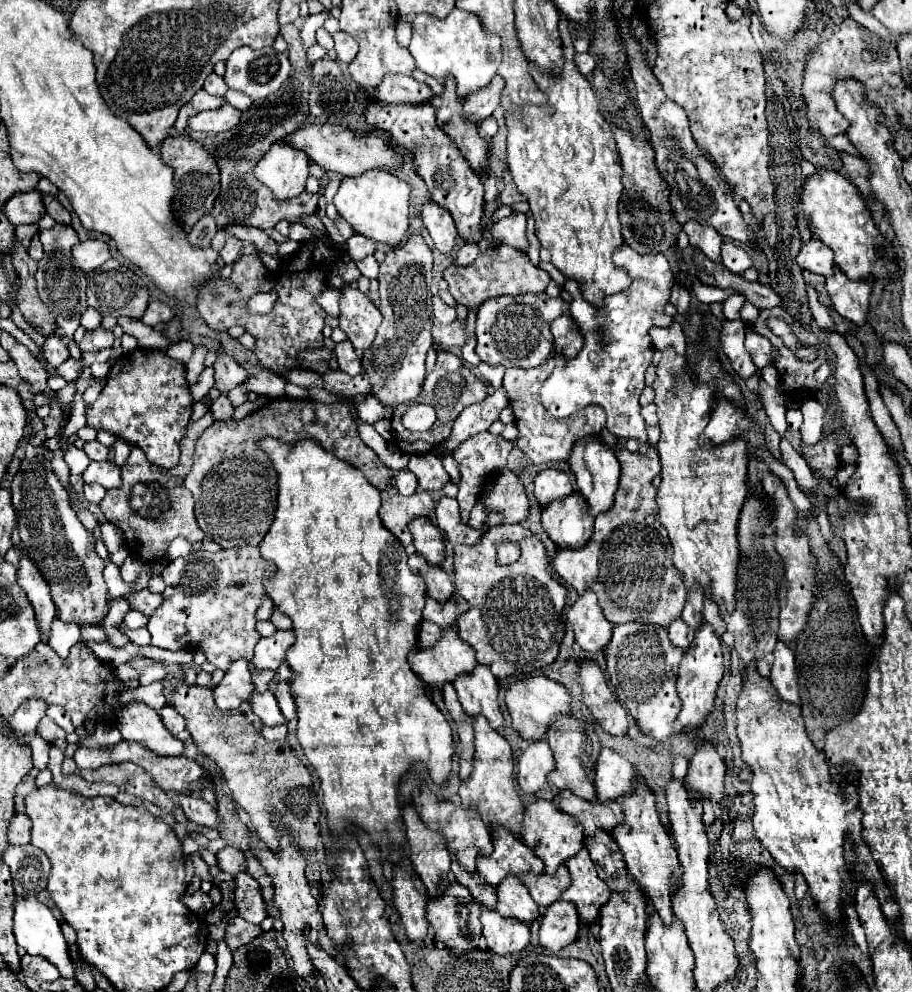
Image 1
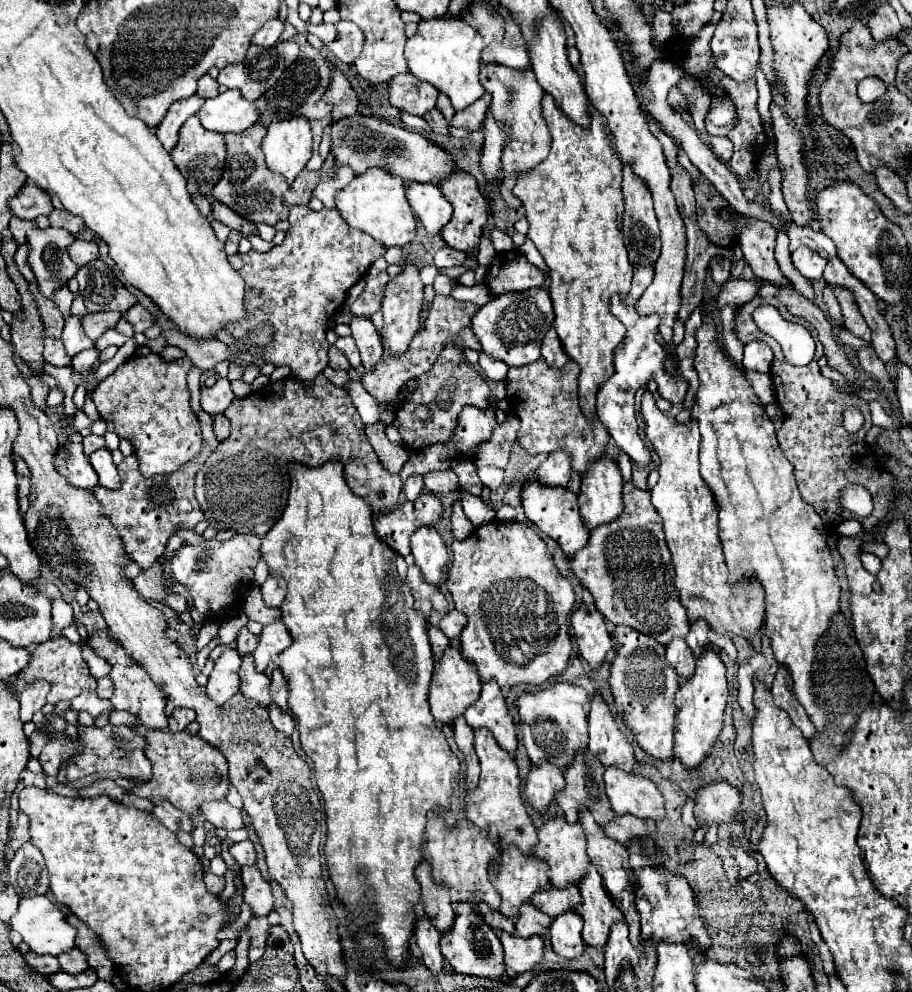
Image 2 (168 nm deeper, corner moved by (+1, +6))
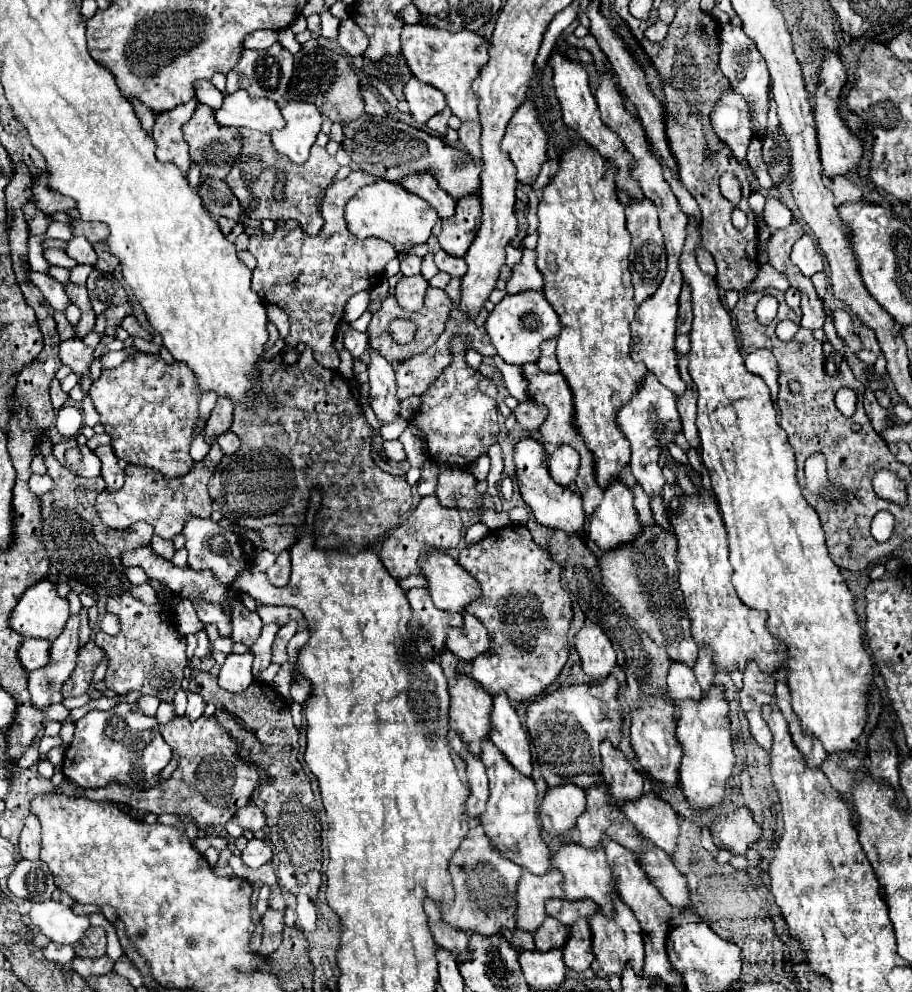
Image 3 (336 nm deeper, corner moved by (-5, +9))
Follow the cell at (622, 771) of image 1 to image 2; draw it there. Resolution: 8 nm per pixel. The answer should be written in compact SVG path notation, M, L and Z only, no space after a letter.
M606 768L604 782L616 814L632 814L642 820L652 820L654 824L664 820L664 798L652 780L636 772L628 774L618 768Z

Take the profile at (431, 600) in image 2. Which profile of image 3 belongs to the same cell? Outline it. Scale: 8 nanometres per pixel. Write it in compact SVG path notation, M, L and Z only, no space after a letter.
M412 587L408 591L408 601L412 605L412 621L410 621L410 629L412 629L412 635L416 637L416 647L418 647L418 653L420 657L434 657L442 647L444 647L444 641L446 641L446 629L448 627L458 627L462 625L462 615L460 613L452 613L452 611L442 611L438 609L432 601L430 601L430 593L426 587Z

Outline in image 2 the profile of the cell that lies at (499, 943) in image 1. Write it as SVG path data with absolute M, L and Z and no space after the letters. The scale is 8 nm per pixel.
M498 932L500 942L504 946L504 962L514 974L524 974L536 968L538 962L544 958L544 942L540 936L532 938L518 938L508 936L506 932Z

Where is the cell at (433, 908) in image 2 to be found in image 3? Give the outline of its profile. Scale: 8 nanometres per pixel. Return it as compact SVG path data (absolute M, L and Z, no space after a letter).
M428 897L424 899L424 909L428 915L428 925L430 925L434 941L440 947L448 949L458 961L462 961L462 957L466 957L466 953L468 953L468 935L456 927L450 929L450 925L442 921L440 909L432 899L428 899Z

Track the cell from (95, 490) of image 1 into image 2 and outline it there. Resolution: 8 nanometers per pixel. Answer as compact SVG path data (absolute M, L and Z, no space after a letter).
M64 444L60 450L70 450L70 454L56 454L54 464L64 478L68 478L68 484L80 486L80 488L96 488L98 486L98 476L92 464L88 462L88 456L84 456L80 444Z

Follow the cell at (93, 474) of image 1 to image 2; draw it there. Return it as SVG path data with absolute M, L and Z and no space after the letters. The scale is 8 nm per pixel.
M106 448L96 450L94 454L90 454L90 464L94 466L98 478L100 478L100 486L108 488L108 490L116 490L120 488L120 476L118 470L112 462L112 454Z

